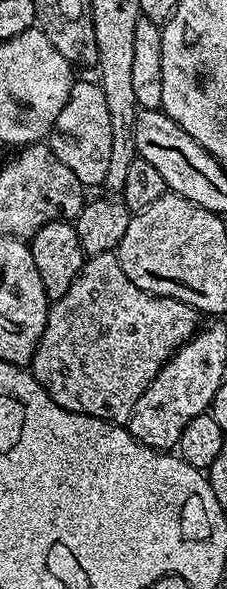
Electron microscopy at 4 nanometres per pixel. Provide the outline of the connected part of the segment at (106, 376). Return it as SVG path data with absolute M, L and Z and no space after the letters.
M116 252L89 257L79 275L67 287L67 295L56 298L49 306L43 335L33 352L31 372L45 388L47 395L72 413L82 413L125 425L133 413L139 395L159 375L159 371L173 358L173 352L185 345L199 328L199 314L187 303L170 297L154 297L127 279Z

